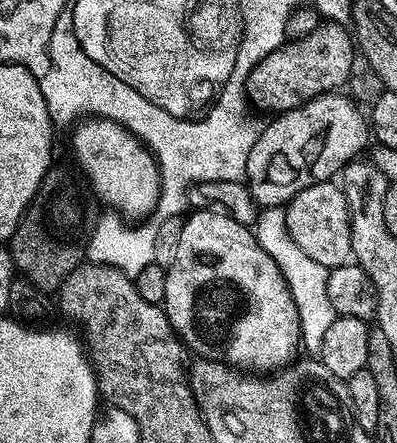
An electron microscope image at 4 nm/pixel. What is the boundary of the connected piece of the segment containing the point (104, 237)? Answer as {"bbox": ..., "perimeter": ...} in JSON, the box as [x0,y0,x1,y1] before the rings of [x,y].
{"bbox":[84,182,192,278],"perimeter":[[[187,182],[187,186],[183,186],[183,190],[175,194],[175,198],[171,198],[171,202],[163,202],[163,198],[159,195],[154,212],[145,221],[132,225],[135,226],[133,228],[123,227],[125,224],[122,217],[114,212],[105,212],[107,214],[103,216],[101,214],[88,233],[84,259],[88,262],[117,267],[132,278],[141,272],[142,268],[154,265],[154,241],[157,238],[157,231],[165,220],[180,217],[188,211],[190,207],[188,196],[192,187],[192,184]]]}

